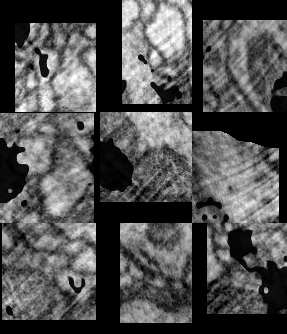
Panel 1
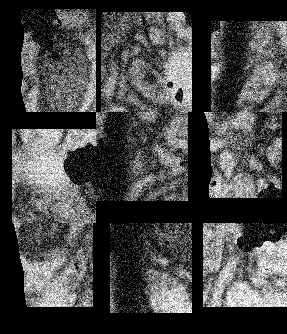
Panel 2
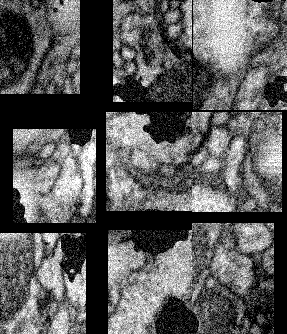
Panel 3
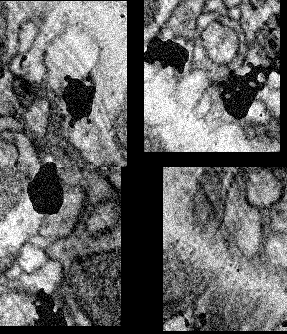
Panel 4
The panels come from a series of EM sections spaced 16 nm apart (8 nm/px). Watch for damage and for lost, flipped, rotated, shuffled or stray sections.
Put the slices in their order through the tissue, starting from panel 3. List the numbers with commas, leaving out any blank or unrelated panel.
3, 1, 4, 2

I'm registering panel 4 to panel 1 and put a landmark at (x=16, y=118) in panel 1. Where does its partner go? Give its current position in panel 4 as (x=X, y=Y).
(x=94, y=312)

